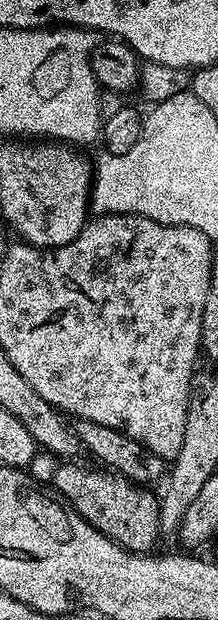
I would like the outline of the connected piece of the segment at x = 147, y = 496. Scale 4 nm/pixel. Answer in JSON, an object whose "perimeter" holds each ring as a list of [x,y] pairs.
{"perimeter":[[[61,463],[56,472],[56,480],[54,489],[57,494],[67,504],[76,510],[78,515],[82,515],[82,519],[86,519],[98,531],[102,531],[102,535],[106,535],[112,541],[117,541],[124,549],[130,553],[148,553],[156,545],[156,540],[162,537],[160,531],[160,503],[157,494],[152,494],[153,490],[148,487],[141,487],[132,484],[122,476],[111,471],[105,471],[103,468],[87,469],[84,465],[76,465],[80,463]]]}

